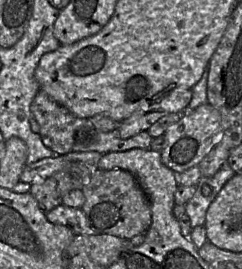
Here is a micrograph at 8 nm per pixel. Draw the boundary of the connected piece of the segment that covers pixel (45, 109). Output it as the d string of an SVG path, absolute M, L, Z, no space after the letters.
M39 90L30 106L32 116L39 124L39 135L43 143L56 155L66 155L71 152L95 151L101 154L122 152L131 149L150 150L152 137L147 131L142 131L128 139L122 139L118 130L102 132L88 118L79 118L68 109L52 100L44 91Z

